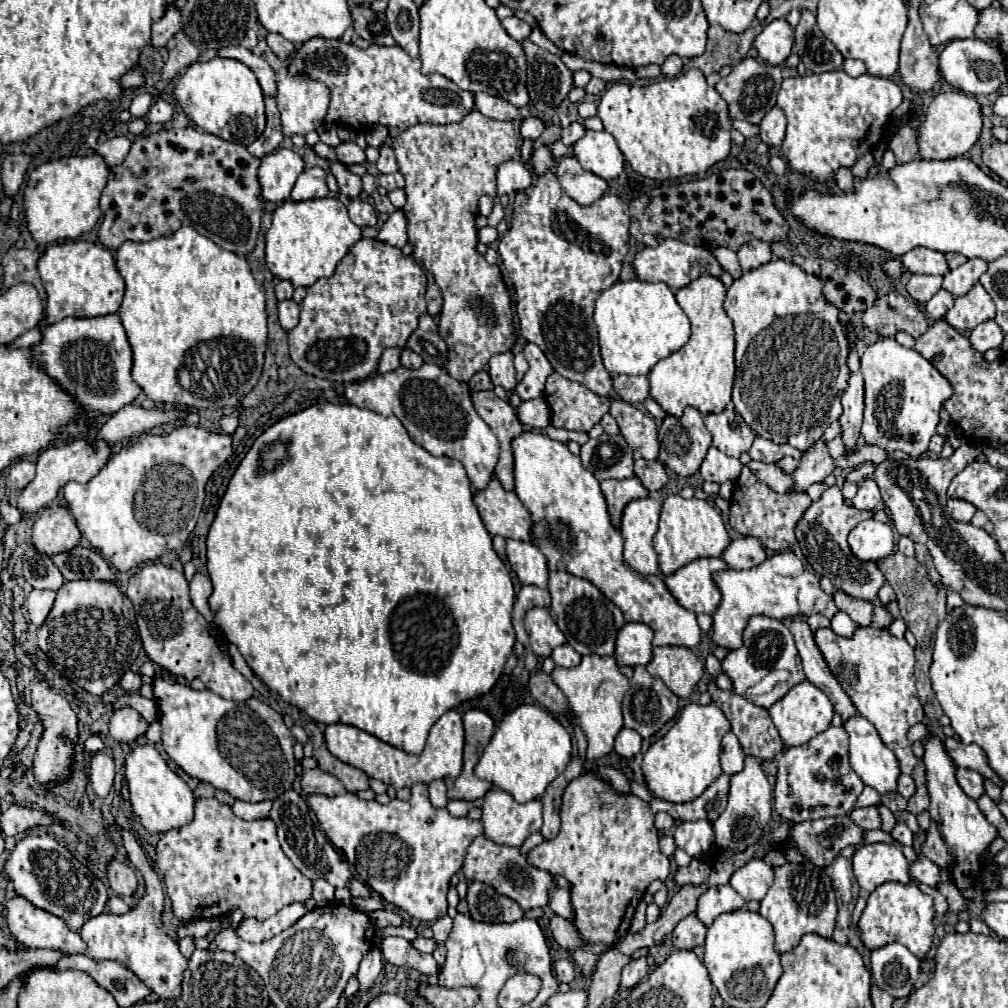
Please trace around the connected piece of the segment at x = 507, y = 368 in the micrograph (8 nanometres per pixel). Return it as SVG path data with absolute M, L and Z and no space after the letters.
M505 351L505 353L493 355L489 359L489 375L495 385L501 385L505 391L511 393L517 385L515 367L513 367L513 353Z

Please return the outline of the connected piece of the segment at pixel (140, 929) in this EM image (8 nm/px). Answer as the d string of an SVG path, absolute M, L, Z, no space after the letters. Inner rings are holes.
M117 827L117 829L123 837L123 845L127 849L129 861L141 871L141 875L145 879L147 893L143 895L139 905L135 909L131 909L129 913L125 913L125 915L101 913L101 915L89 919L81 927L79 933L81 933L83 941L87 943L87 955L91 959L119 961L121 965L131 969L149 989L153 989L153 993L157 993L159 999L177 999L181 995L181 975L187 969L187 959L181 955L177 941L167 937L161 927L161 911L163 911L163 899L165 899L161 879L153 871L151 863L145 857L143 847L133 837L133 833L127 829L121 829L121 827Z

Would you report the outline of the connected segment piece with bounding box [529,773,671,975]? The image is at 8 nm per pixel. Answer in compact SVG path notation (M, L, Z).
M595 773L579 775L567 785L563 793L563 805L561 805L561 831L555 839L545 841L537 845L533 851L529 851L529 863L553 875L563 875L571 881L571 903L575 909L575 927L579 929L585 945L569 953L573 961L581 967L583 975L593 973L597 957L603 951L611 949L627 933L635 907L641 901L647 885L655 879L665 881L665 877L671 871L669 859L659 851L659 835L653 825L653 813L649 805L635 795L623 797L615 793L611 785L605 783L601 777L597 777Z

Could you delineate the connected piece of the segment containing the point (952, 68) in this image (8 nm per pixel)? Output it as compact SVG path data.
M959 39L951 41L939 53L939 73L941 77L955 89L967 95L989 95L1001 89L1007 83L1007 69L1005 69L1005 55L999 51L995 43L987 43L981 39Z

